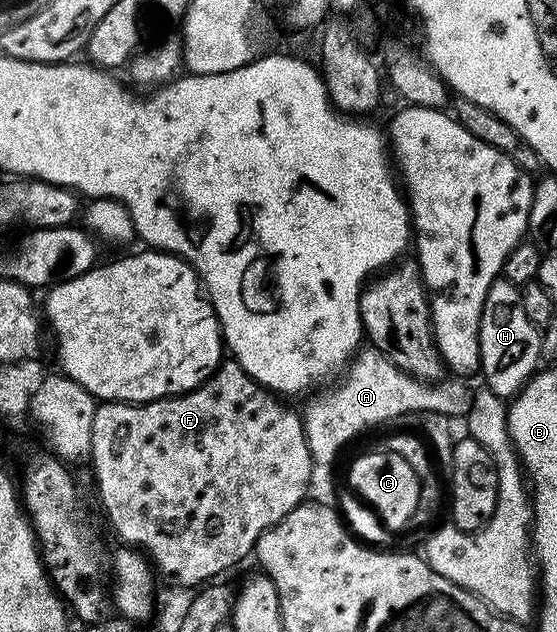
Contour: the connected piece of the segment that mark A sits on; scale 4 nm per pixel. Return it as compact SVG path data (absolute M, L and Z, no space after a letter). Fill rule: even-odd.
M363 346L351 358L344 374L337 380L338 388L335 391L319 390L314 393L319 395L311 394L305 400L306 411L303 410L301 416L310 456L314 462L334 463L338 450L345 443L352 442L361 431L366 431L377 423L386 423L397 415L410 415L413 411L420 411L419 413L432 412L464 417L468 409L472 409L474 391L466 388L462 381L446 382L429 383L414 379L396 365L392 365L392 361L388 361L375 347Z

